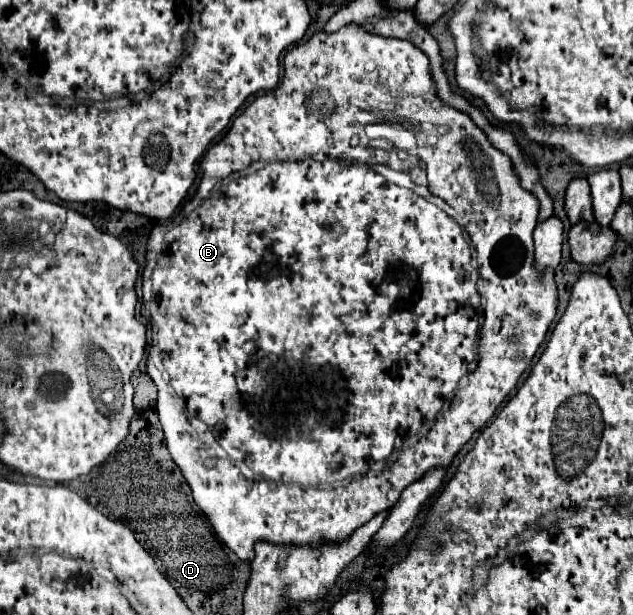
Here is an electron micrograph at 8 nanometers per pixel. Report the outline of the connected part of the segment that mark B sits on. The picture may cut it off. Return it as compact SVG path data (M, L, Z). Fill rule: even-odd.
M355 23L355 25L341 27L337 33L325 33L325 31L313 33L313 37L309 41L299 43L285 53L283 65L285 65L283 83L279 83L275 89L259 95L233 121L233 125L225 133L225 137L221 141L213 143L211 149L205 153L205 159L201 159L203 177L201 177L199 189L191 203L199 203L201 199L203 201L199 205L193 205L191 213L179 225L175 225L173 229L169 229L165 233L163 253L156 247L157 243L147 243L146 263L142 273L142 277L151 277L153 272L153 277L151 277L153 301L151 301L149 309L151 309L152 322L157 327L159 340L149 348L147 373L155 381L157 391L159 391L156 409L159 419L161 419L161 425L163 425L163 431L165 431L167 449L169 449L175 465L181 469L183 477L187 479L191 493L193 493L193 501L205 513L205 517L211 523L211 527L215 529L217 537L237 555L237 559L241 559L245 563L253 561L253 547L257 541L269 541L275 545L283 545L283 543L285 545L307 545L307 547L315 547L315 549L321 547L323 543L341 543L351 533L355 533L361 525L371 521L375 515L389 509L399 499L399 495L403 493L403 489L407 485L419 481L431 469L441 469L441 467L451 465L457 451L471 439L471 435L475 431L479 431L493 417L493 413L503 403L503 399L511 393L511 389L515 389L519 377L531 365L531 361L533 361L539 345L543 343L547 329L557 313L555 273L553 273L553 269L537 269L537 265L535 265L533 229L537 225L537 215L539 215L537 197L531 191L521 187L521 181L517 177L517 171L513 169L511 159L489 143L487 135L475 125L475 121L467 113L447 105L439 97L437 85L435 85L431 69L429 69L429 57L419 47L415 47L411 41L405 41L405 39L381 37L381 35L369 33L359 23ZM353 103L359 103L363 107L367 105L369 111L391 111L393 115L405 117L411 123L423 123L423 121L431 121L435 125L445 123L445 125L449 125L449 131L445 133L445 137L439 137L435 147L421 145L421 147L409 151L407 155L409 155L411 165L403 167L401 157L395 151L373 149L371 155L363 155L361 147L367 145L363 125L359 125L355 121L353 113L347 113L347 109ZM355 135L359 137L357 147L351 145L351 139ZM253 161L271 161L271 163L265 163L265 167L261 167L253 173L239 175L237 179L229 181L227 185L219 183L229 173L247 169ZM365 163L385 163L391 169L409 171L417 185L427 185L433 195L441 197L453 209L453 213L451 213L453 217L449 217L445 211L441 211L437 205L433 205L429 199L417 195L415 191L387 183L385 177L375 173ZM459 225L471 237L473 259L475 259L479 275L471 265L471 247L465 241L463 229ZM481 297L485 301L485 323L481 327L479 347L477 347L477 333L479 333L477 319L479 319ZM477 351L479 351L479 367L475 373L469 375L469 385L465 389L459 389L455 393L455 399L451 401L451 407L439 415L447 397L457 389L459 379L467 373L469 363L477 357ZM433 421L435 421L435 425L431 427L427 437L423 437L417 445L413 445L409 449L401 449L403 439L407 435L417 437L421 427L431 425ZM217 458L243 461L245 465L251 467L253 473L269 479L269 481L245 479L241 473L233 473L231 461L229 461L229 469L221 469L221 459ZM273 481L285 483L285 485L291 485L291 483L293 485L341 485L341 481L353 481L353 485L345 485L345 489L293 489L293 487L285 487L285 485L273 485Z

